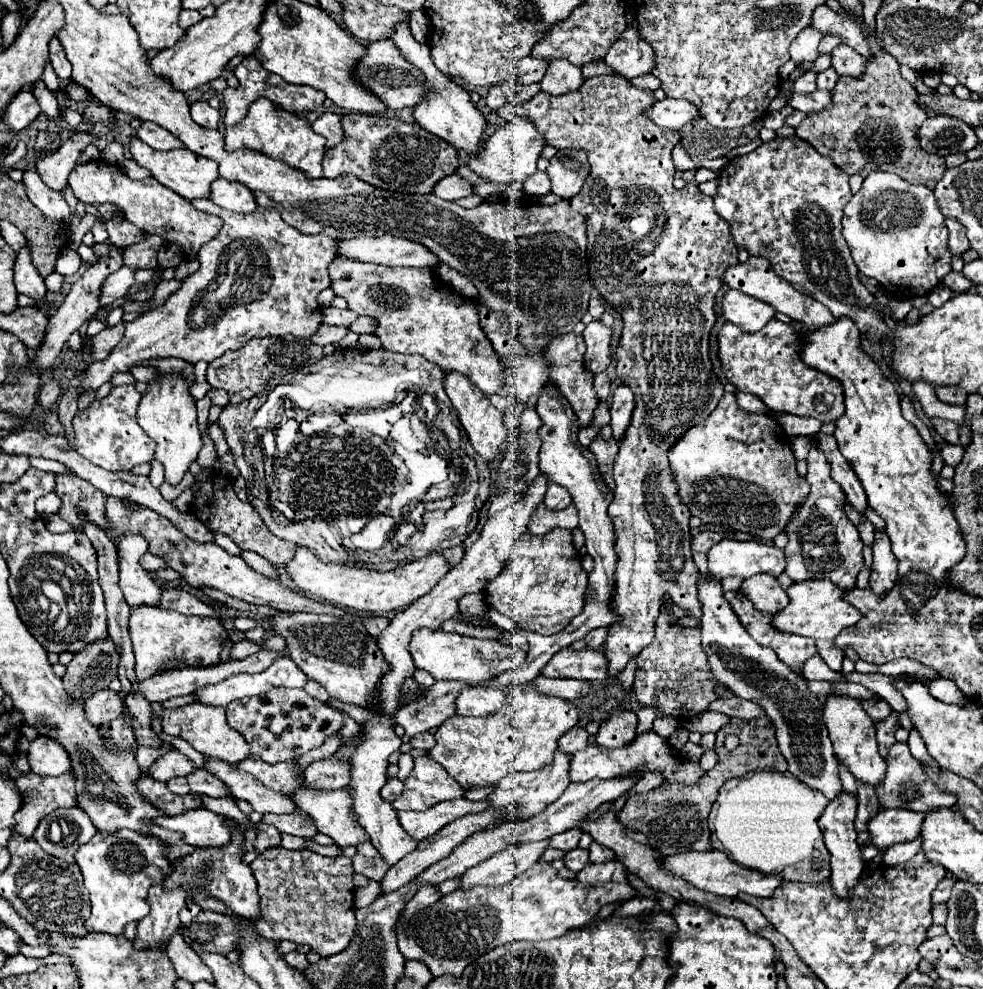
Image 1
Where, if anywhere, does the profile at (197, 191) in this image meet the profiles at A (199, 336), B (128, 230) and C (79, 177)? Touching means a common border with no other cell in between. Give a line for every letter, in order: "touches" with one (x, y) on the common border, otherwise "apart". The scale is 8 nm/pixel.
A: touches (198, 198)
B: apart
C: touches (170, 189)

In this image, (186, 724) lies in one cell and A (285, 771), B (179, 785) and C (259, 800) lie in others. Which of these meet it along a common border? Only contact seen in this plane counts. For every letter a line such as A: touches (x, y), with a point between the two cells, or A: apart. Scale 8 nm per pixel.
A: touches (243, 759)
B: apart
C: touches (221, 759)

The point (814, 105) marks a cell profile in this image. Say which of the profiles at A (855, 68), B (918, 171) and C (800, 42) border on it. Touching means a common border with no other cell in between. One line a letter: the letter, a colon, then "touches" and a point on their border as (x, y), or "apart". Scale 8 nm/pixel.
A: apart
B: touches (826, 107)
C: apart

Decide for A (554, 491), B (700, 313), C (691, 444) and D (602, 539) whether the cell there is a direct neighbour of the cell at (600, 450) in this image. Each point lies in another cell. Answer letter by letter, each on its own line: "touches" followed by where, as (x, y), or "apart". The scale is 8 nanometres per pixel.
A: apart
B: touches (616, 455)
C: apart
D: touches (595, 457)

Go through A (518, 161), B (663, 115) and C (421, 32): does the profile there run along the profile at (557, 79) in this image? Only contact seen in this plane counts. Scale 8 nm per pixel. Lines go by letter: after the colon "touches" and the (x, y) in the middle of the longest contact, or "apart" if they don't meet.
A: apart
B: apart
C: apart

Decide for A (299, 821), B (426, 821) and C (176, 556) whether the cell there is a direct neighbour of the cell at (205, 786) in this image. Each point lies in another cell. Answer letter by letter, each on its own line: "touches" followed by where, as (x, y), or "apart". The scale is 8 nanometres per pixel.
A: apart
B: apart
C: apart

